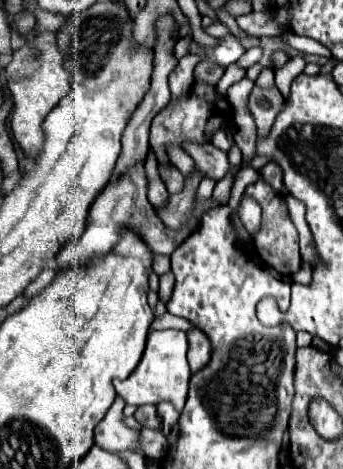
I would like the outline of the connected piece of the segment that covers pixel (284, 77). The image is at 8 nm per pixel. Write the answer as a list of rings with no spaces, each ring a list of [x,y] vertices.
[[[295,56],[295,58],[291,58],[281,70],[279,70],[279,68],[275,70],[275,84],[277,84],[279,92],[283,94],[285,99],[289,96],[289,88],[291,88],[293,78],[295,78],[299,72],[303,72],[305,64],[307,64],[307,62],[305,62],[303,56]]]

